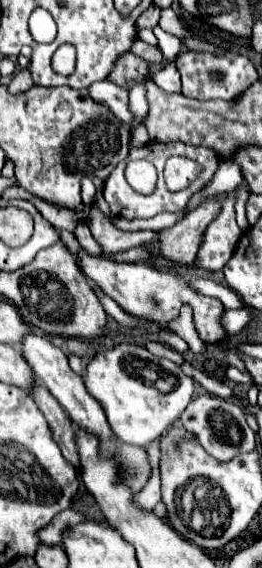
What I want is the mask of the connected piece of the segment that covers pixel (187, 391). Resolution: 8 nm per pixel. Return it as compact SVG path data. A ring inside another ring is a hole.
M135 342L99 350L87 364L83 382L89 394L101 402L115 436L135 446L145 446L161 436L181 416L193 394L193 380L177 364L153 356Z

